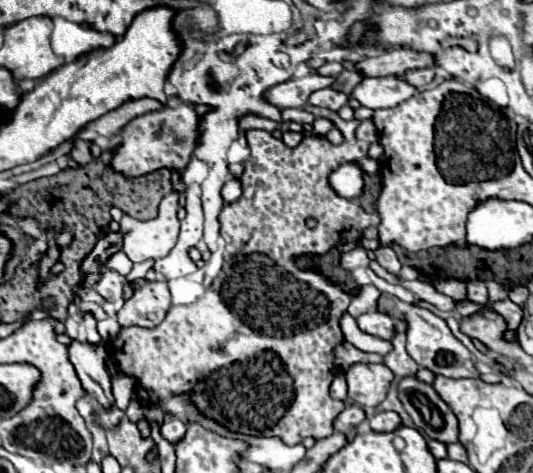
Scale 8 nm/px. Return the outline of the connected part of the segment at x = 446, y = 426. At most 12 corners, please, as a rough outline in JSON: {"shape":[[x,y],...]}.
{"shape":[[406,377],[398,393],[416,429],[446,445],[458,419],[430,385]]}

